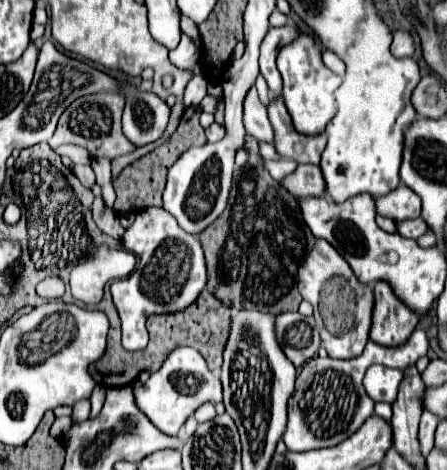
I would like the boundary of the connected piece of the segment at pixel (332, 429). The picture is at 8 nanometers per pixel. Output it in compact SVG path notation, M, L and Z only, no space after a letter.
M415 330L401 348L385 348L375 342L367 342L361 356L351 360L333 360L333 358L311 358L303 370L297 374L297 386L293 398L289 398L289 420L287 430L283 434L283 442L291 452L307 452L315 448L337 446L345 438L349 438L357 428L373 414L373 400L367 398L363 390L363 376L371 364L383 364L391 368L405 370L415 364L417 358L425 356L429 348L425 330Z

